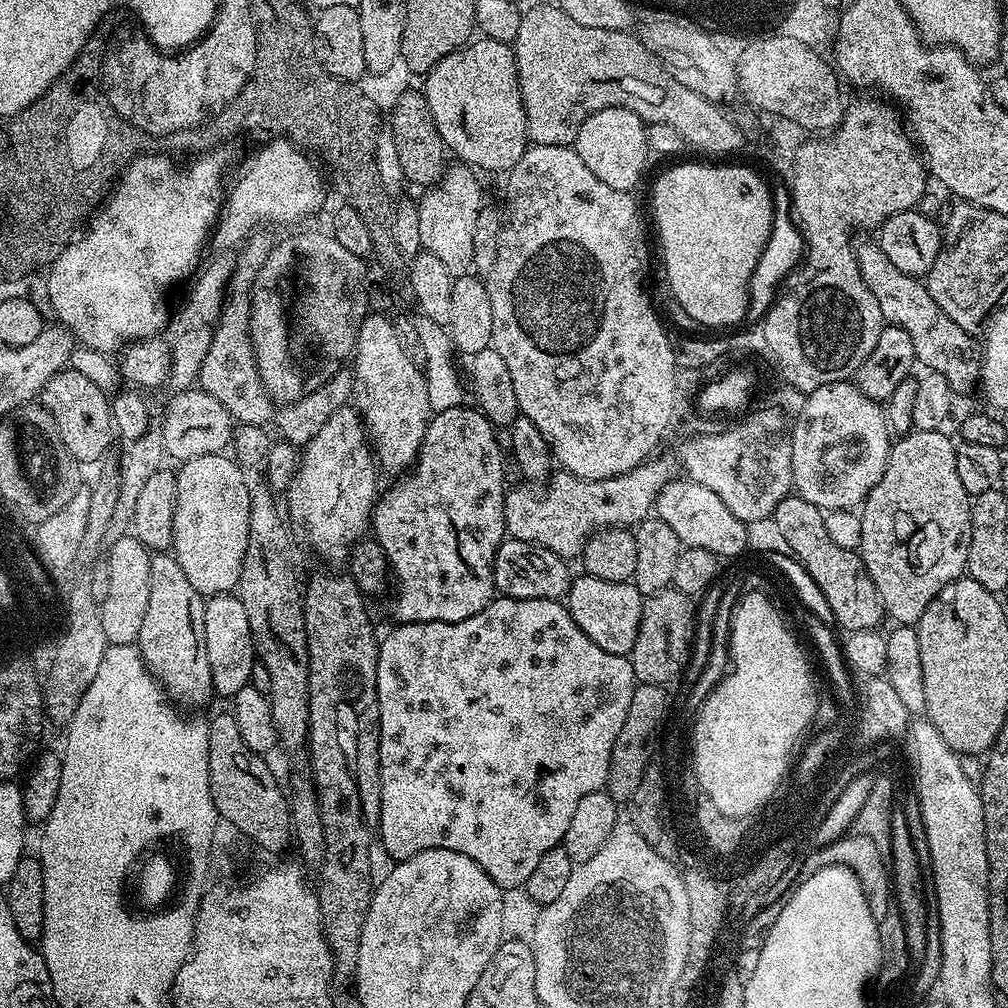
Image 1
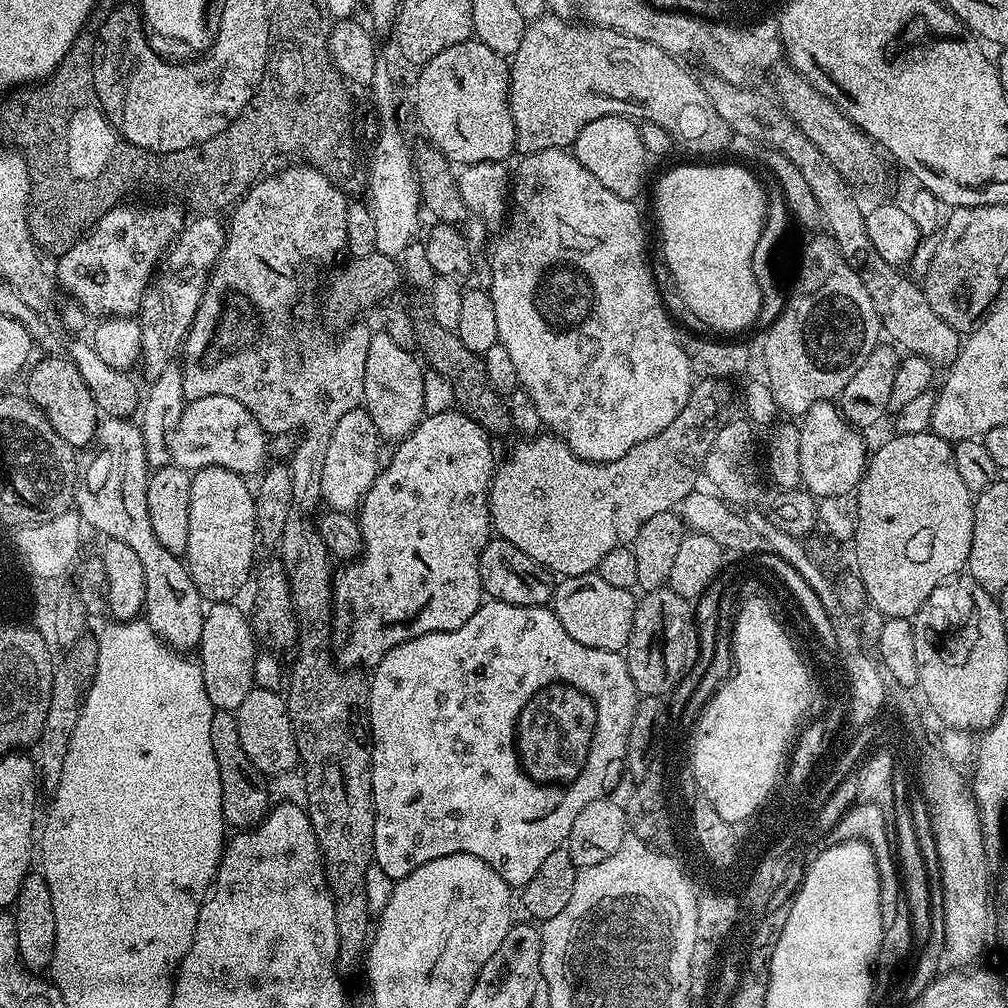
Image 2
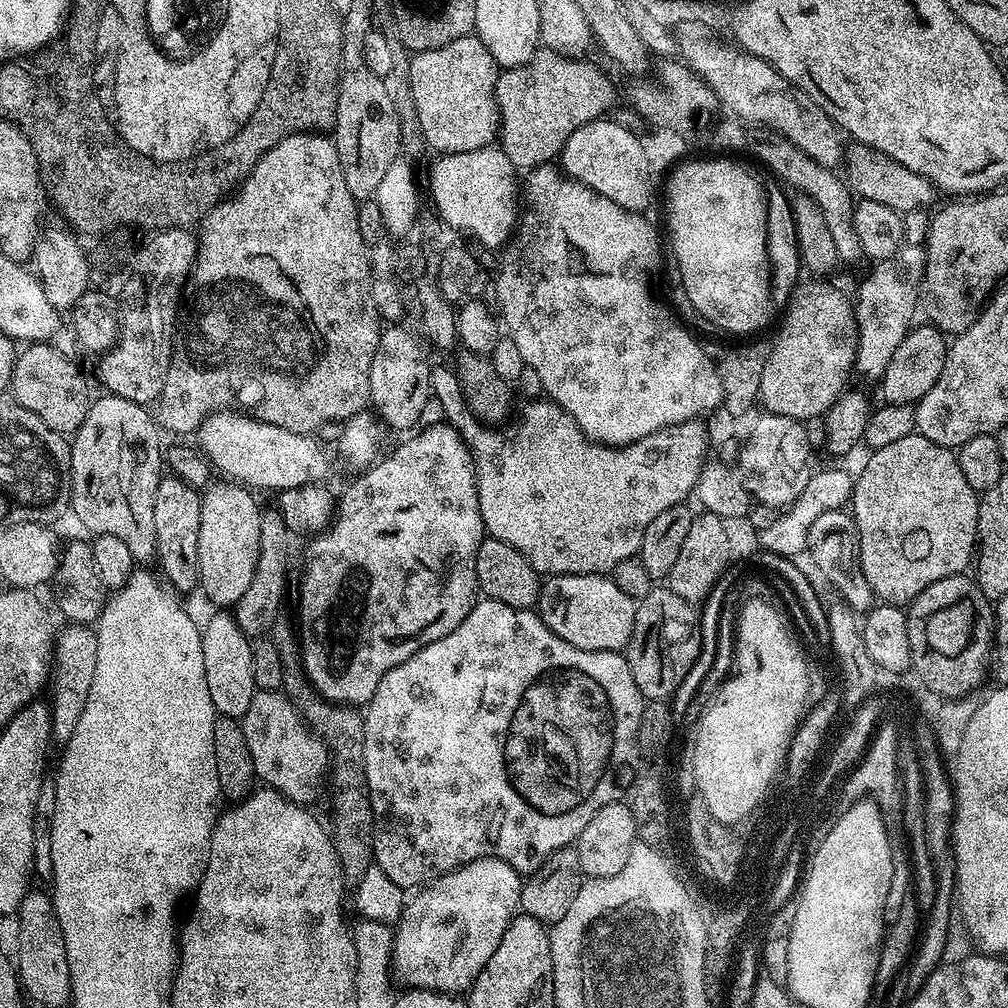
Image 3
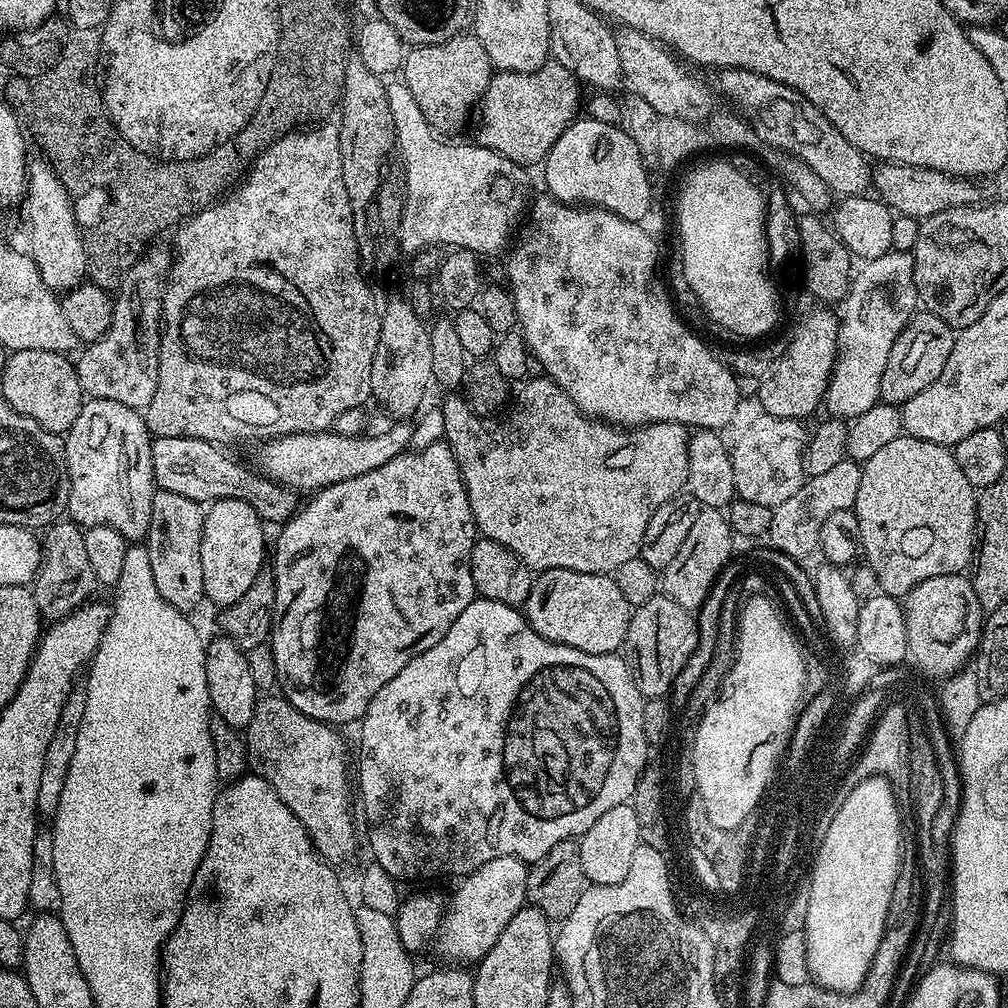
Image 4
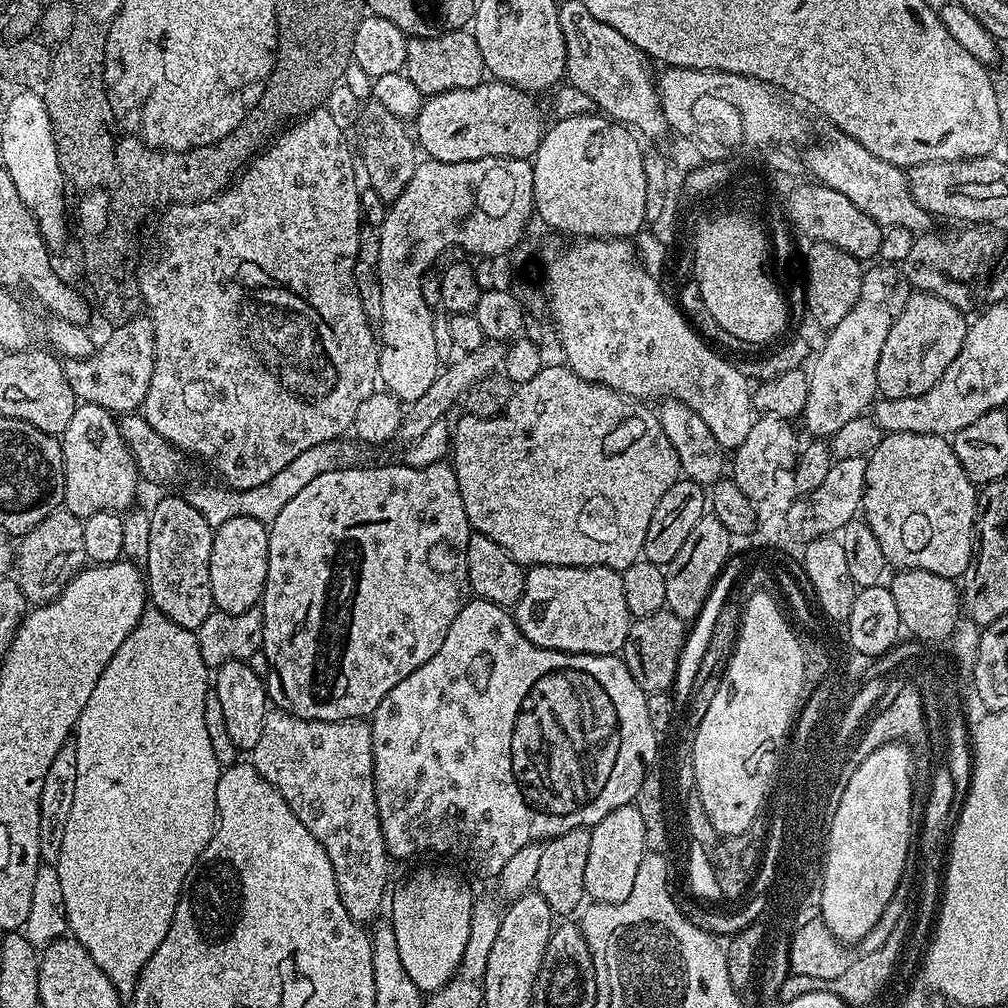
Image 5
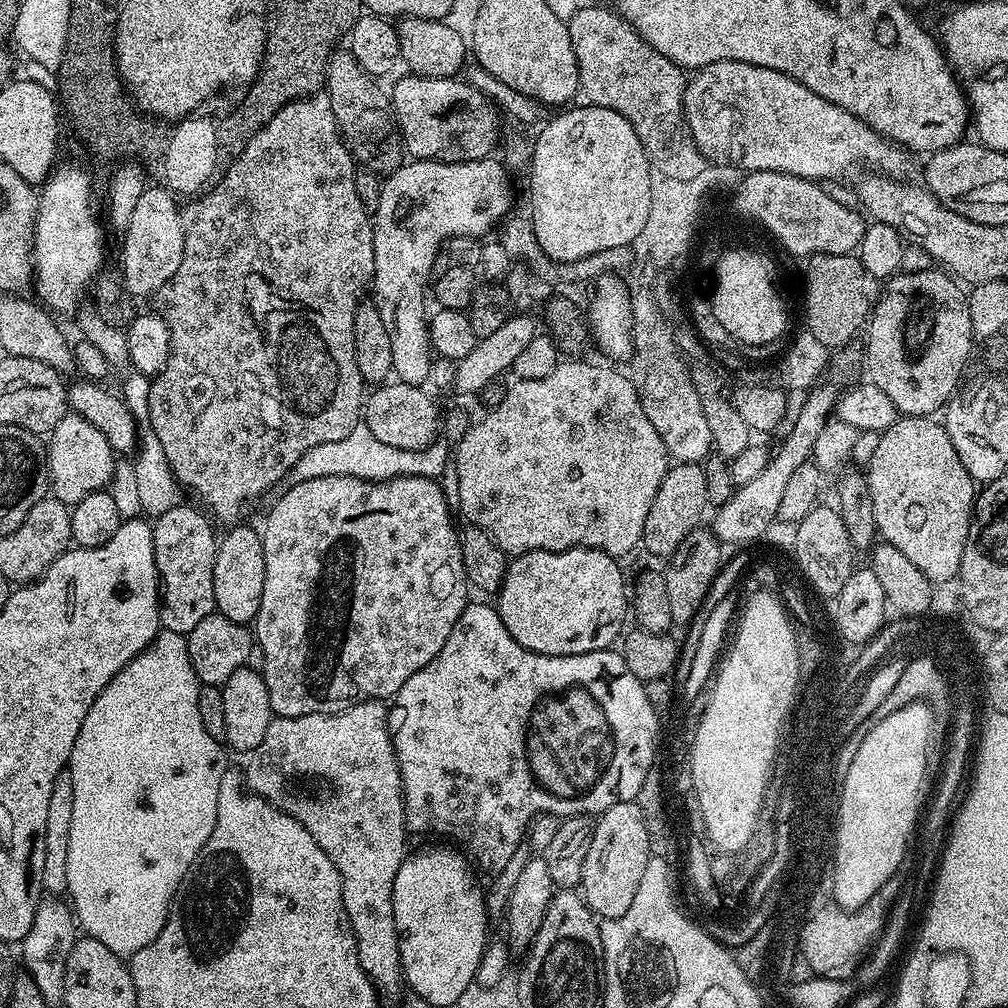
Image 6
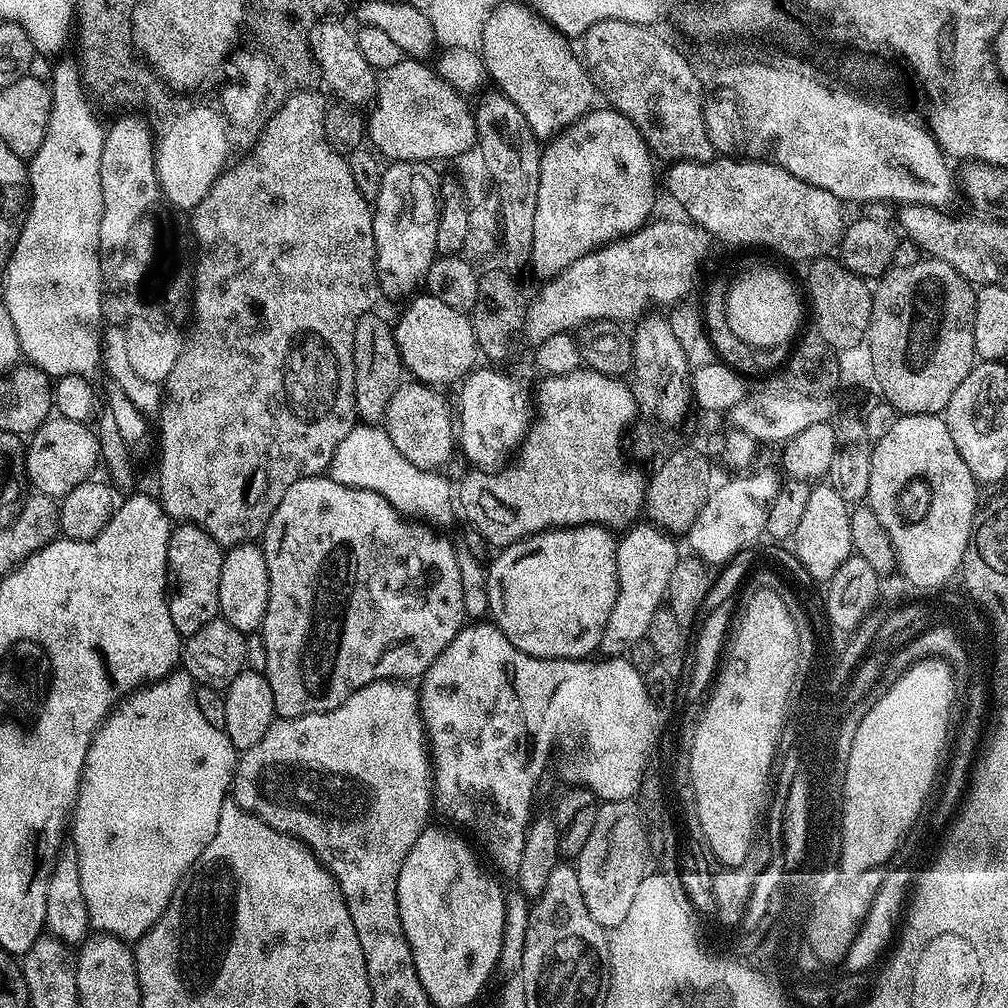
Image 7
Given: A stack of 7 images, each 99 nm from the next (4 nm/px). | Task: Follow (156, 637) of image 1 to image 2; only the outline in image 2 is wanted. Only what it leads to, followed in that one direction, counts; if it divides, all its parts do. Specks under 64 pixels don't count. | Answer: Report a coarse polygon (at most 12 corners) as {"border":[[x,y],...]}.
{"border":[[101,419],[75,511],[126,542],[143,615],[175,651],[200,646],[206,601],[158,542],[139,423]]}

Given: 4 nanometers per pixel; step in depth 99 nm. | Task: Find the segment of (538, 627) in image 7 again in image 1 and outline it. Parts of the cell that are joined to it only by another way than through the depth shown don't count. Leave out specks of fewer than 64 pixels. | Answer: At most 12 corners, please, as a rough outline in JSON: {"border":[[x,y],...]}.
{"border":[[580,574],[566,607],[594,646],[628,656],[645,597]]}

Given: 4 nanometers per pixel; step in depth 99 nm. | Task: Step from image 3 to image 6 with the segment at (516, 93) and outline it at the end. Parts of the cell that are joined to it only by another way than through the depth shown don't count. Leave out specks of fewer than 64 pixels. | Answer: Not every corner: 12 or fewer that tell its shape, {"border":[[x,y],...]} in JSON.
{"border":[[467,79],[390,88],[409,157],[461,164],[501,143],[501,113]]}

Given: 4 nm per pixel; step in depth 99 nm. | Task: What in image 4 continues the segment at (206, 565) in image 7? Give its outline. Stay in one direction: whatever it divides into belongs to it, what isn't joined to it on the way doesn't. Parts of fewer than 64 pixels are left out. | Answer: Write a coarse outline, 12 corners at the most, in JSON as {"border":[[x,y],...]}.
{"border":[[152,494],[154,586],[188,614],[205,599],[198,501]]}

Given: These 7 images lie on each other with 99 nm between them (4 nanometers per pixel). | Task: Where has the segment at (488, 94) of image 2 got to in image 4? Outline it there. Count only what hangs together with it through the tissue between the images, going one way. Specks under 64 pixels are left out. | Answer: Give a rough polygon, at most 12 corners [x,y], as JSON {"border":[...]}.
{"border":[[475,34],[407,49],[402,82],[437,133],[473,115],[494,75]]}

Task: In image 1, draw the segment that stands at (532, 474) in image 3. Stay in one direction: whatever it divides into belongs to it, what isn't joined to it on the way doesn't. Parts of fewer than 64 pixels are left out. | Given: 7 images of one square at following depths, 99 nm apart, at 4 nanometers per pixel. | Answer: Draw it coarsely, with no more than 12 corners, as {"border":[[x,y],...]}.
{"border":[[551,473],[505,495],[511,539],[573,558],[618,514],[594,480]]}

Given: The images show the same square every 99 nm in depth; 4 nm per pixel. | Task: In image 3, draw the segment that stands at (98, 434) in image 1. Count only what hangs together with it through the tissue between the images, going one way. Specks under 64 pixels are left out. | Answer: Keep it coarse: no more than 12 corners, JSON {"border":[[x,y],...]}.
{"border":[[48,342],[16,357],[10,395],[50,430],[75,434],[90,395]]}

